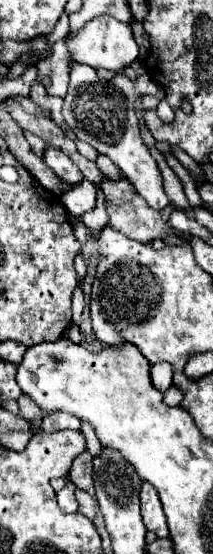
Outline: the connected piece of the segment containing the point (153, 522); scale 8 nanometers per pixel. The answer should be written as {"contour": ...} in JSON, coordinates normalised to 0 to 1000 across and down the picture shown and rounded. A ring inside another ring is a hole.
{"contour":[[[676,870],[657,881],[657,917],[667,917],[667,939],[676,949],[723,960],[742,971],[789,971],[789,949],[779,931],[761,924],[761,910],[742,899],[742,888],[714,874]]]}

